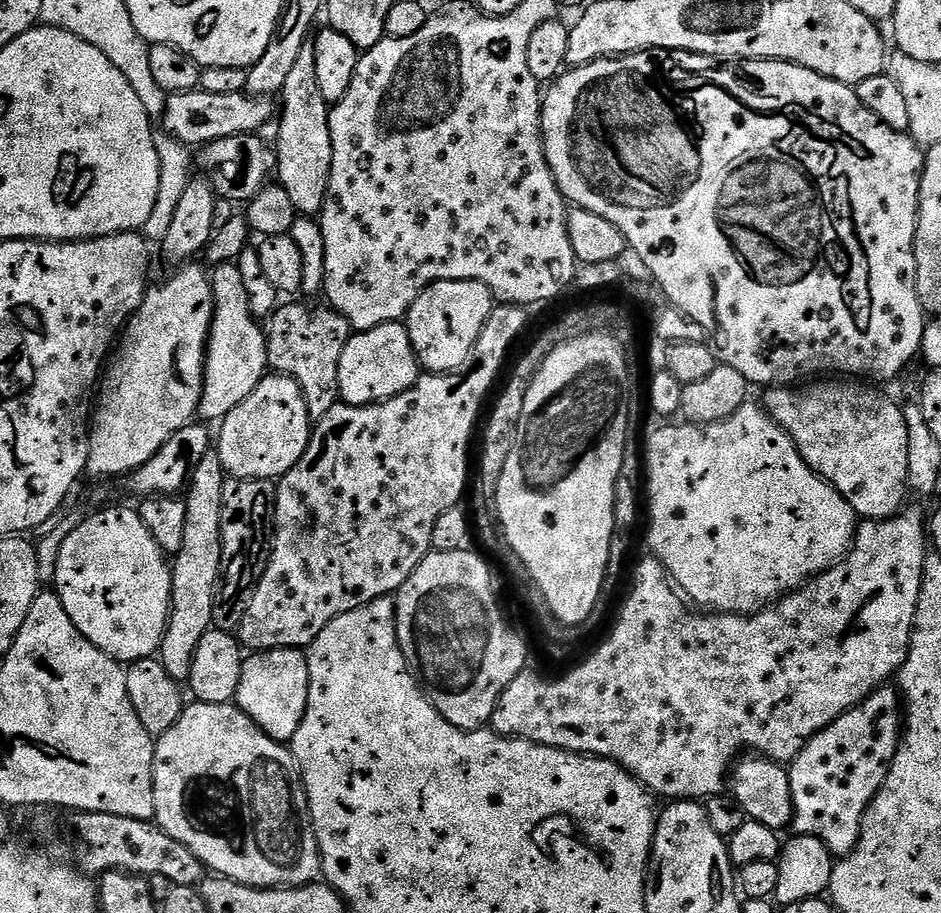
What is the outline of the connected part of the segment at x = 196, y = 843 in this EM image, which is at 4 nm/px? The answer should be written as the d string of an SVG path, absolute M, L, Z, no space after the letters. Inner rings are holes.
M192 702L185 707L184 712L155 741L156 753L152 763L152 785L154 786L154 806L156 814L155 823L159 824L170 838L178 838L182 846L190 846L194 854L204 863L209 873L224 876L239 884L251 888L301 888L303 884L319 881L322 876L320 866L320 847L312 829L312 819L308 813L308 799L304 797L304 781L300 779L300 768L292 756L291 747L285 746L281 741L270 738L245 712L231 704L201 704Z

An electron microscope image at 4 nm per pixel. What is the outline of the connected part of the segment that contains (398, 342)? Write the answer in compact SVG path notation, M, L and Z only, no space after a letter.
M400 322L374 326L374 330L355 333L342 350L342 362L338 362L340 400L354 406L377 404L410 390L421 374L407 327Z

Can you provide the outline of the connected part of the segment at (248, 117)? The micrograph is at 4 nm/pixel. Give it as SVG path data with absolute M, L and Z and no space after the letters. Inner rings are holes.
M178 92L169 95L162 117L163 131L178 142L189 146L203 146L218 138L251 136L261 131L260 127L274 116L274 104L268 98L253 98L251 95L210 94L209 92Z

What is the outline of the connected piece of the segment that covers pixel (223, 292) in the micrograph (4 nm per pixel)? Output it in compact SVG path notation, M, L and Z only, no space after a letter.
M235 263L219 265L211 273L212 297L214 298L214 314L212 329L208 335L208 354L204 357L204 389L200 399L199 419L204 422L223 420L238 402L246 402L250 394L254 394L254 386L263 380L269 371L268 366L268 337L261 321L250 310L250 298L246 294L246 286L242 283L242 274Z

